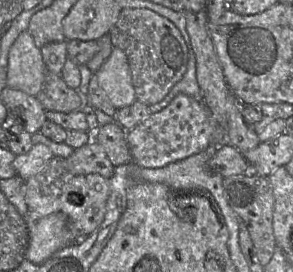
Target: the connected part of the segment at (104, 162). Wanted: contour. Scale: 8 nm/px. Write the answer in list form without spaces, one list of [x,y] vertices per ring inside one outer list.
[[[92,140],[66,158],[67,169],[74,175],[99,174],[106,179],[110,179],[115,166],[108,158],[104,148]]]

